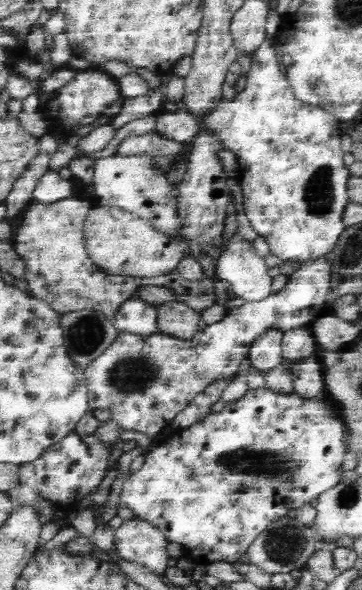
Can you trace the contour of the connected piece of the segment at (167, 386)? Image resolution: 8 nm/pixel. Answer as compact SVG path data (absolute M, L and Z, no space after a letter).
M319 257L314 262L301 263L301 269L288 277L286 286L279 292L263 301L233 307L223 319L205 327L203 331L198 331L191 340L176 339L161 332L147 336L126 331L118 332L115 341L107 350L83 370L89 390L88 410L111 411L111 421L123 432L135 431L147 439L154 439L164 428L172 428L173 419L209 385L217 381L233 380L241 370L242 361L248 360L249 349L257 337L264 335L269 329L285 333L291 329L309 327L312 321L329 310L329 289L330 269L325 258Z

